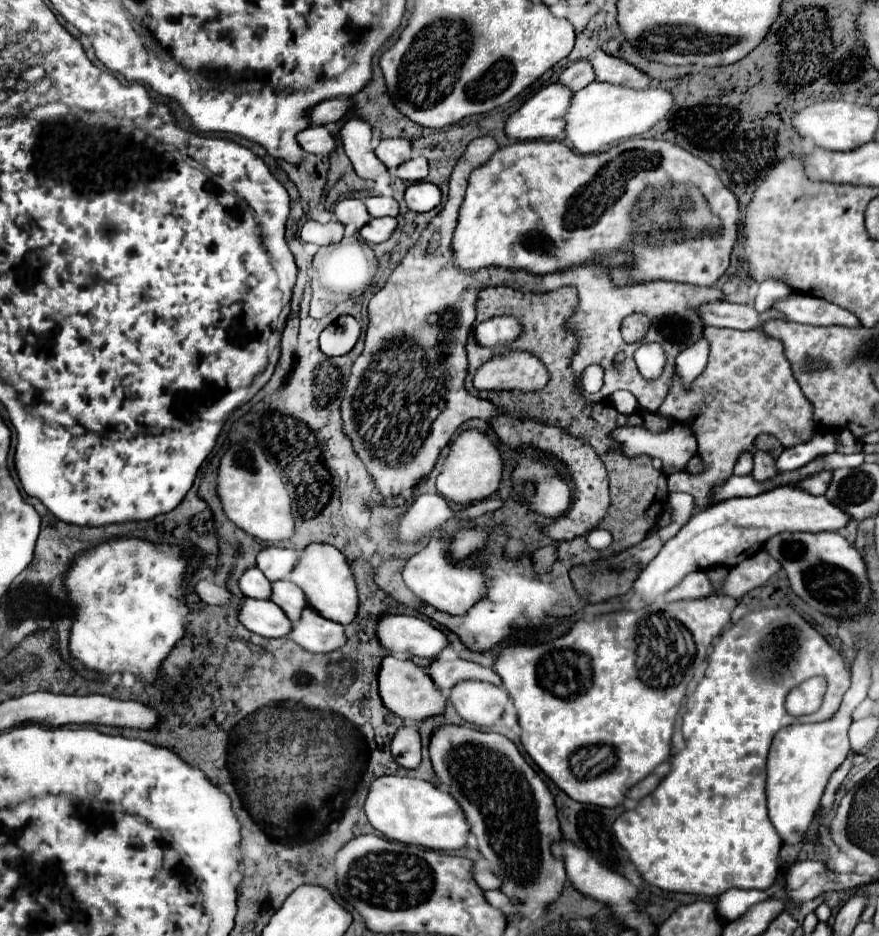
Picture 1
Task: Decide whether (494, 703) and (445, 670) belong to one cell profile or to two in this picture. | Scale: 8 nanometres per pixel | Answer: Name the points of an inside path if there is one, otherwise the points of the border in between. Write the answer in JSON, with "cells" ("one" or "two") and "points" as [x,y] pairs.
{"cells":"two","points":[[447,692],[449,690],[453,690],[454,685],[456,683],[465,680],[487,681],[488,683],[492,683],[492,685],[497,686]]}

